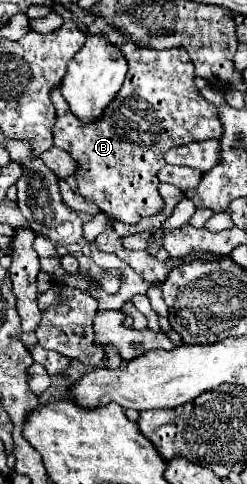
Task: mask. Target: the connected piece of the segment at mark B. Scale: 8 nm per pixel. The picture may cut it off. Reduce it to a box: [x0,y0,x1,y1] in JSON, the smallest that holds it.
[51,17,223,224]

